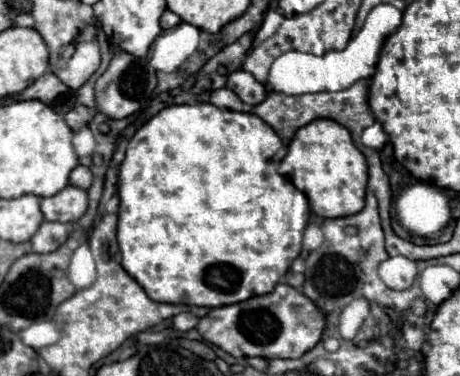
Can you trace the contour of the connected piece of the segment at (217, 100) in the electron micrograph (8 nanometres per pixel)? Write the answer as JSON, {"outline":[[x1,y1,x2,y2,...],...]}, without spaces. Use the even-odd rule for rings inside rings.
{"outline":[[223,87,221,91,213,91,209,101,217,107,225,107,225,109,231,109,231,111,243,111,245,109,245,103,241,103,237,93,227,89,227,87]]}

